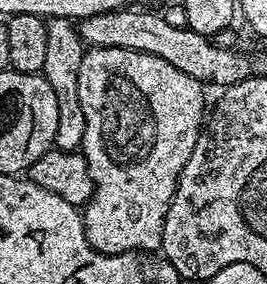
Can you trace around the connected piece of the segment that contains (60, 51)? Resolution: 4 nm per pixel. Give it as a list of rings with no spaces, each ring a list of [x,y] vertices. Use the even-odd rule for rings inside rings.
[[[51,16],[46,20],[46,29],[48,30],[48,50],[44,57],[44,66],[41,75],[45,76],[48,86],[56,94],[56,106],[60,110],[60,119],[56,121],[56,138],[54,147],[65,152],[79,151],[84,142],[84,110],[80,106],[80,62],[84,62],[84,54],[87,49],[78,37],[78,30],[75,21],[65,16]]]

